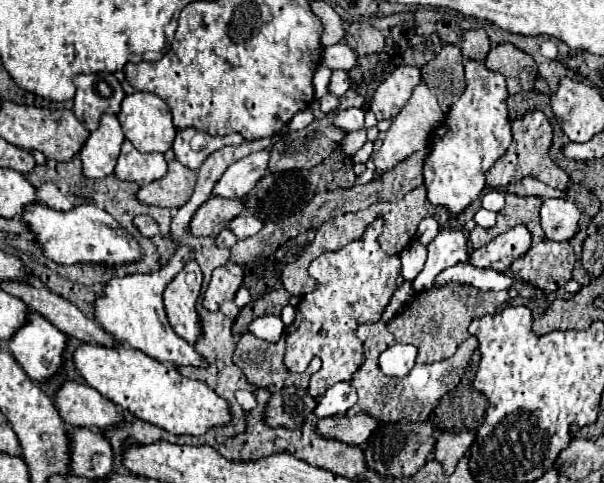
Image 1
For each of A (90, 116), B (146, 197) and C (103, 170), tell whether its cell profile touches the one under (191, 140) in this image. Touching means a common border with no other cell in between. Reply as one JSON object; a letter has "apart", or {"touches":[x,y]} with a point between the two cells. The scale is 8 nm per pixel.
{"A":"apart","B":{"touches":[185,165]},"C":"apart"}

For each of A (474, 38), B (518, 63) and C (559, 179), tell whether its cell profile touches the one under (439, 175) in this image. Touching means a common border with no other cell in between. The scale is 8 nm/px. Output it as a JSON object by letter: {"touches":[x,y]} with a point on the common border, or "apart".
{"A":{"touches":[474,59]},"B":{"touches":[498,73]},"C":{"touches":[502,154]}}

